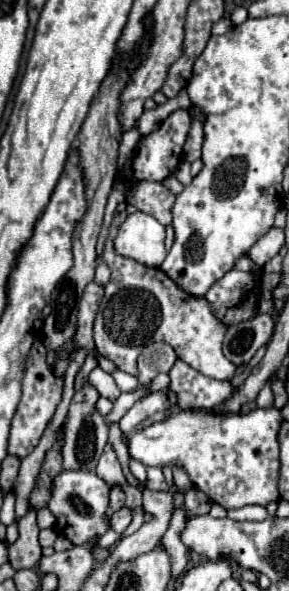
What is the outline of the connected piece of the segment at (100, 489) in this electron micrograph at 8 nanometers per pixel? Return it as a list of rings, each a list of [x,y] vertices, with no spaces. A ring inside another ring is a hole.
[[[61,471],[53,477],[51,499],[47,509],[55,515],[55,533],[67,537],[75,545],[83,545],[93,535],[103,535],[109,529],[105,509],[109,505],[109,485],[89,471]]]

